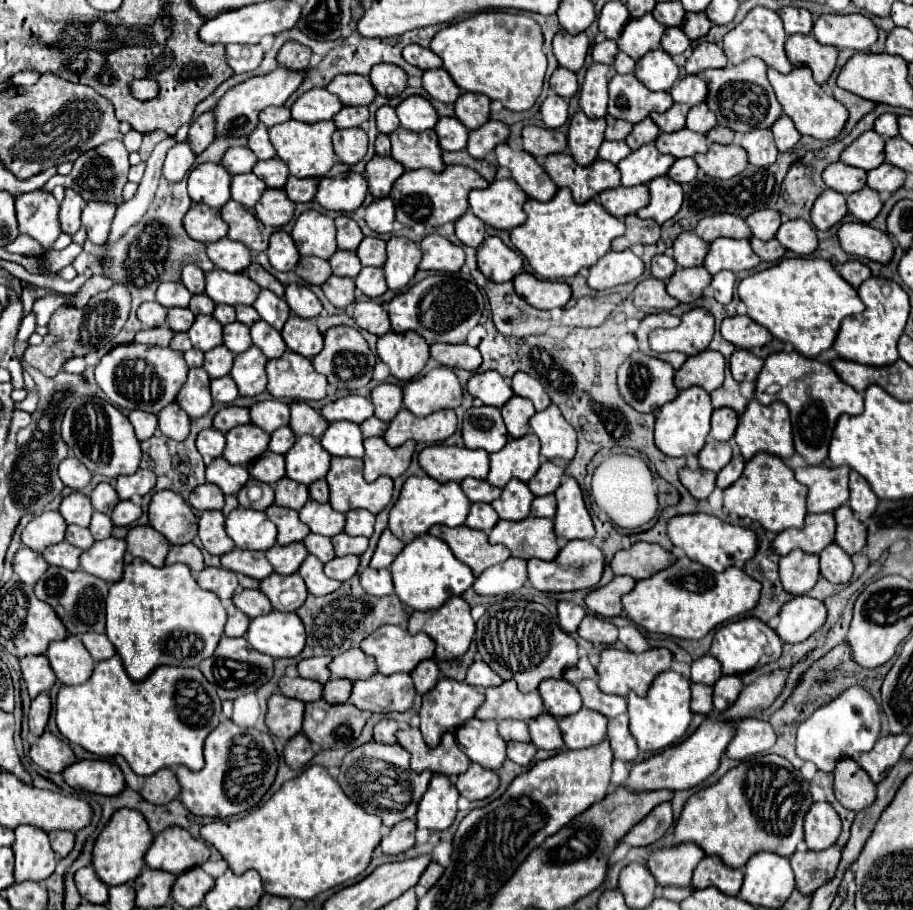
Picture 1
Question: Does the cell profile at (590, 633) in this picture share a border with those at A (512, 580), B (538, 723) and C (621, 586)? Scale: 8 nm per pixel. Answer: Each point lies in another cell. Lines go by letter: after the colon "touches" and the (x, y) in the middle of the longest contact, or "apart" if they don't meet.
A: apart
B: apart
C: touches (598, 615)

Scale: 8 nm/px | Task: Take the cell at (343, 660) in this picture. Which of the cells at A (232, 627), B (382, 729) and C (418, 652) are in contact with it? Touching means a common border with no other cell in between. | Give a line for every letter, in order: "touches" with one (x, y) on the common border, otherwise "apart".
A: apart
B: apart
C: touches (370, 656)

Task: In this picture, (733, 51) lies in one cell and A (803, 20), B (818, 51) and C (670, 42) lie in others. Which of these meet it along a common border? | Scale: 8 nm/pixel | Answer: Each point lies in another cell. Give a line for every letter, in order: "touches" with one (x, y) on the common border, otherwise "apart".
A: touches (782, 23)
B: touches (786, 54)
C: apart

